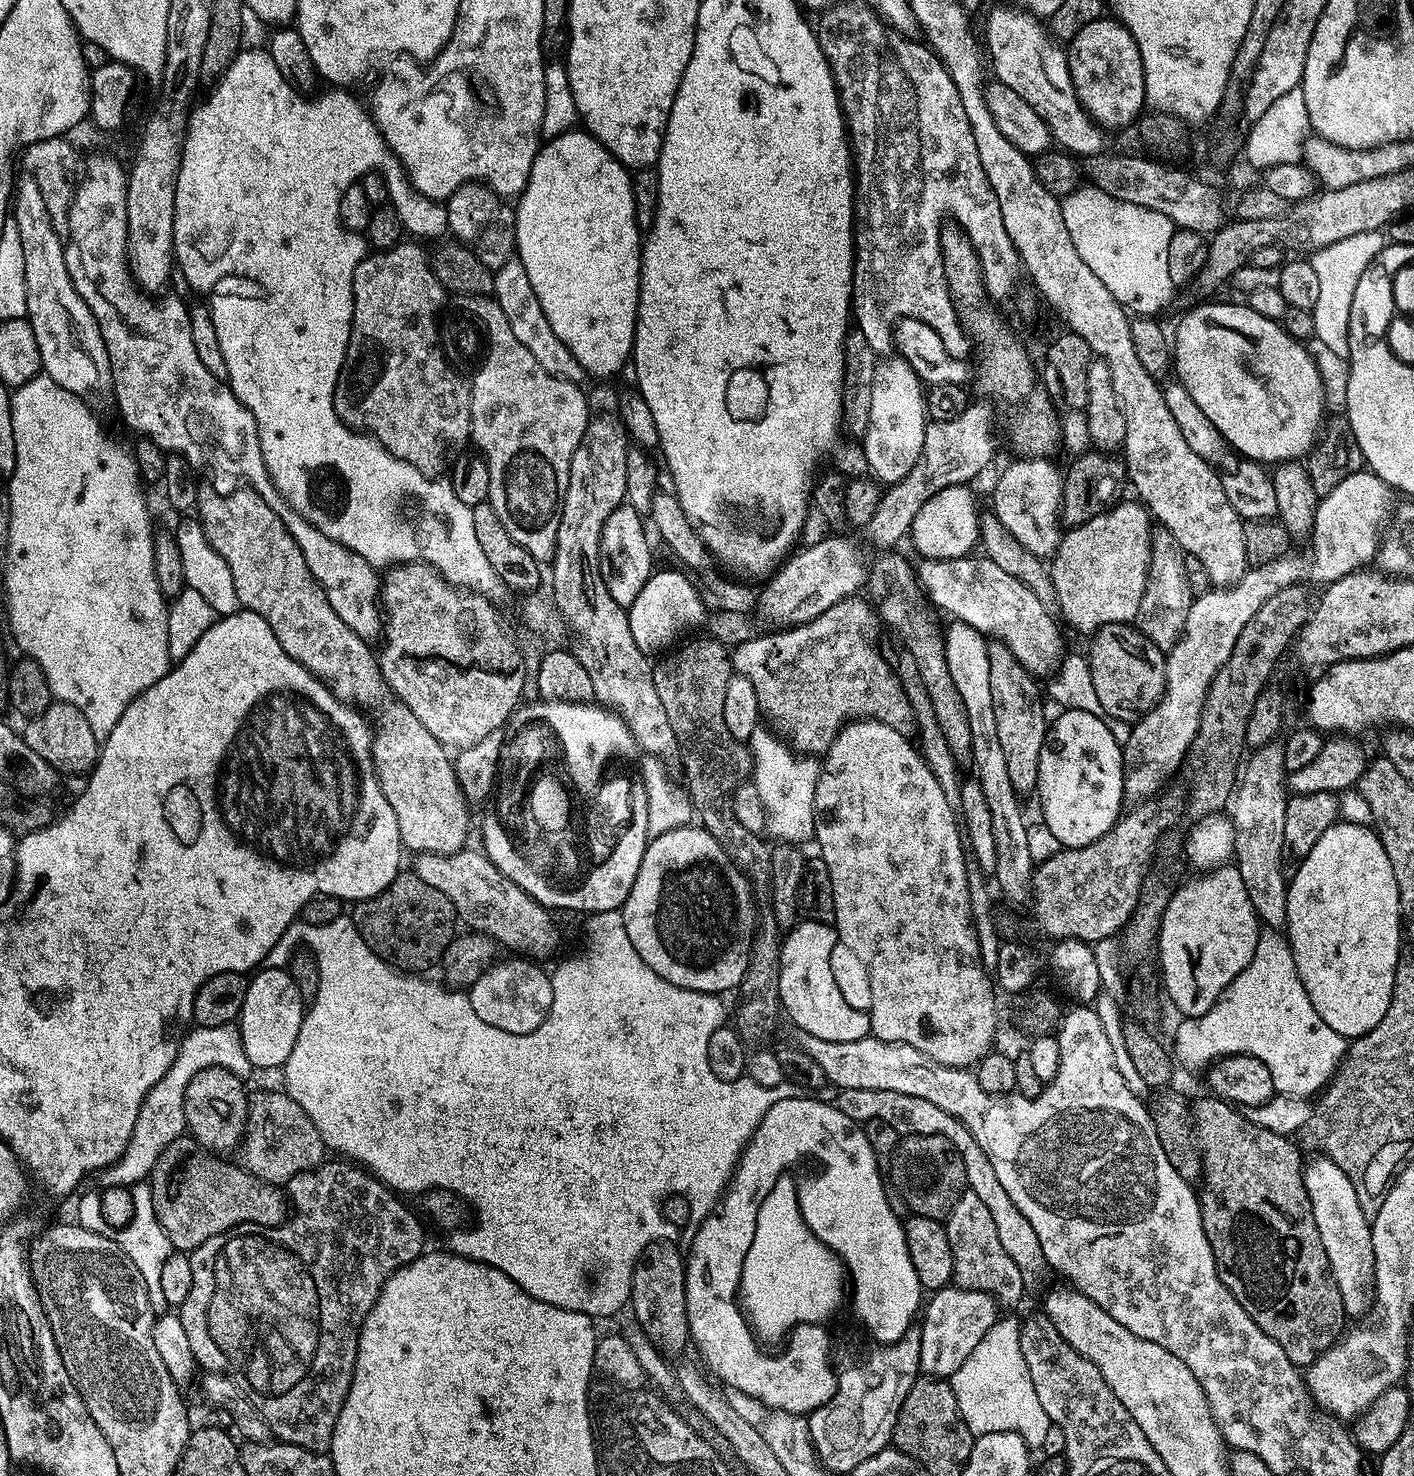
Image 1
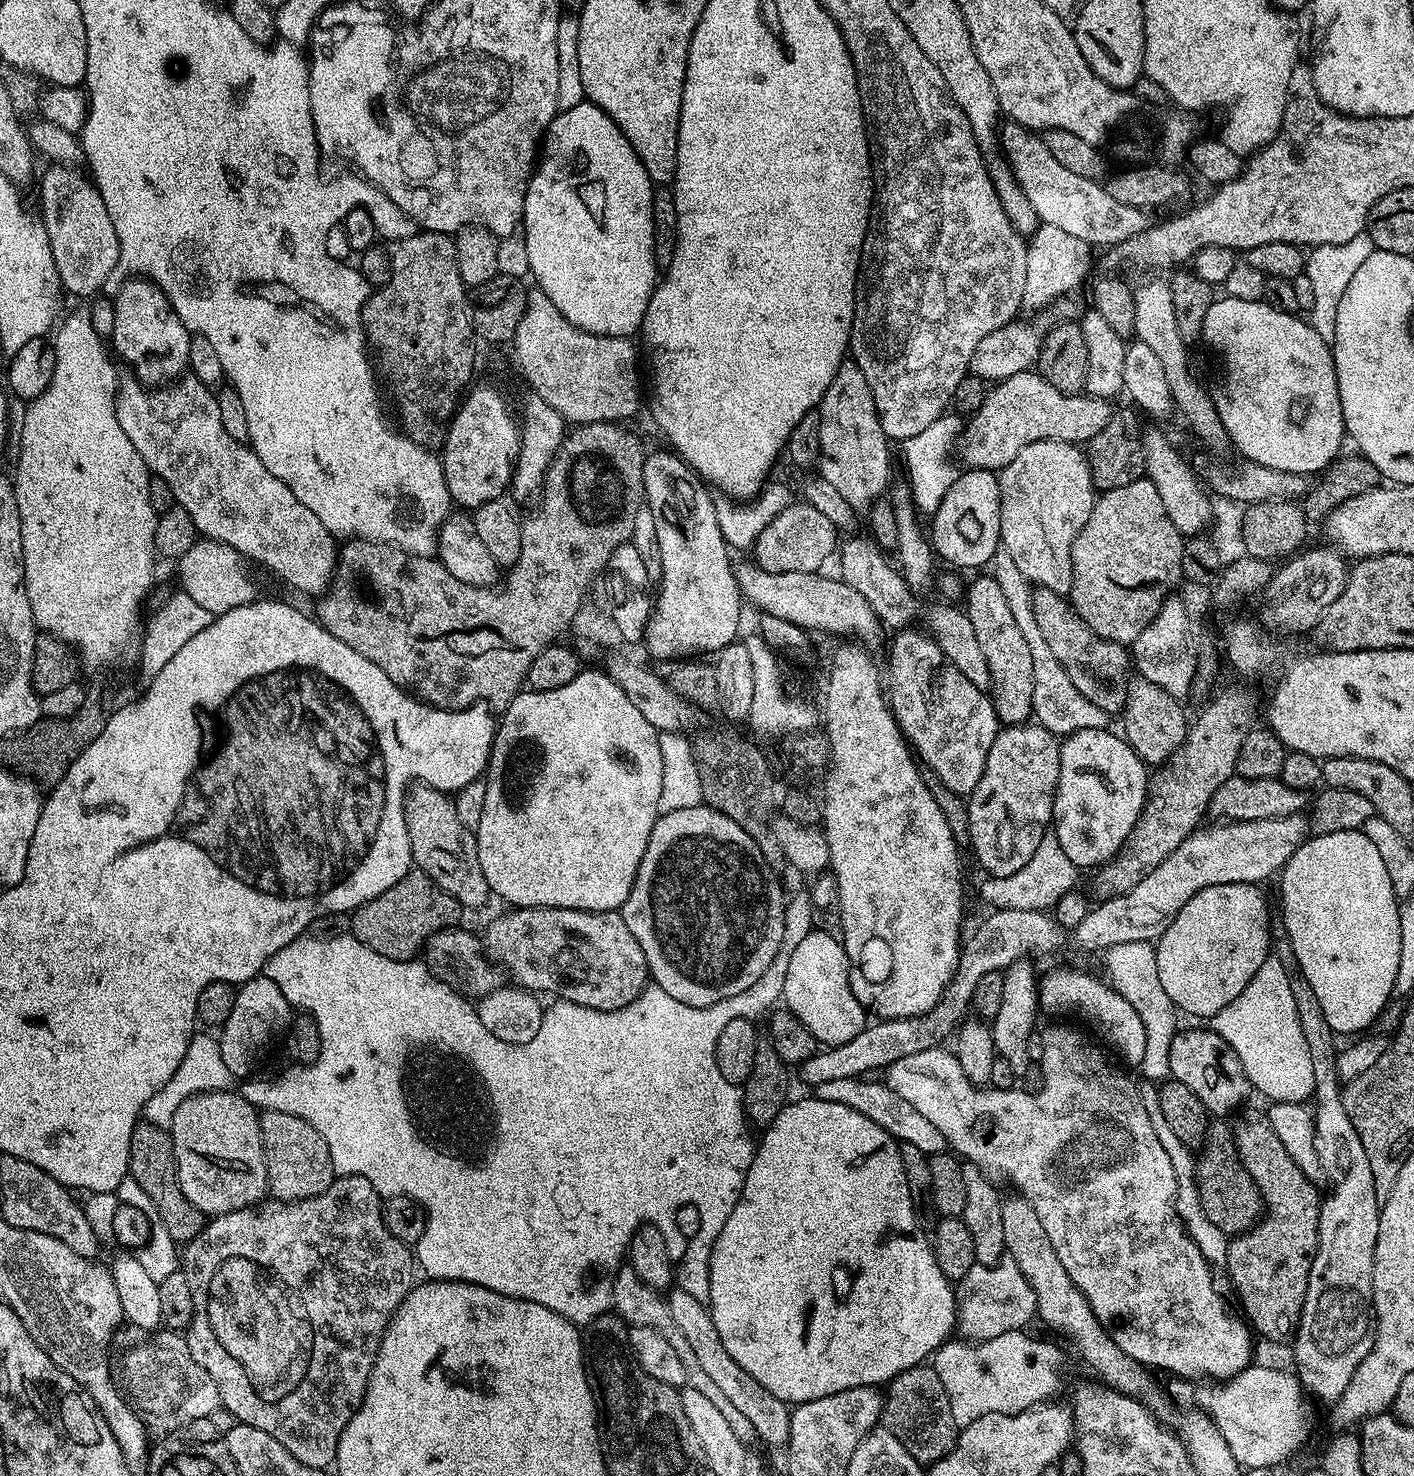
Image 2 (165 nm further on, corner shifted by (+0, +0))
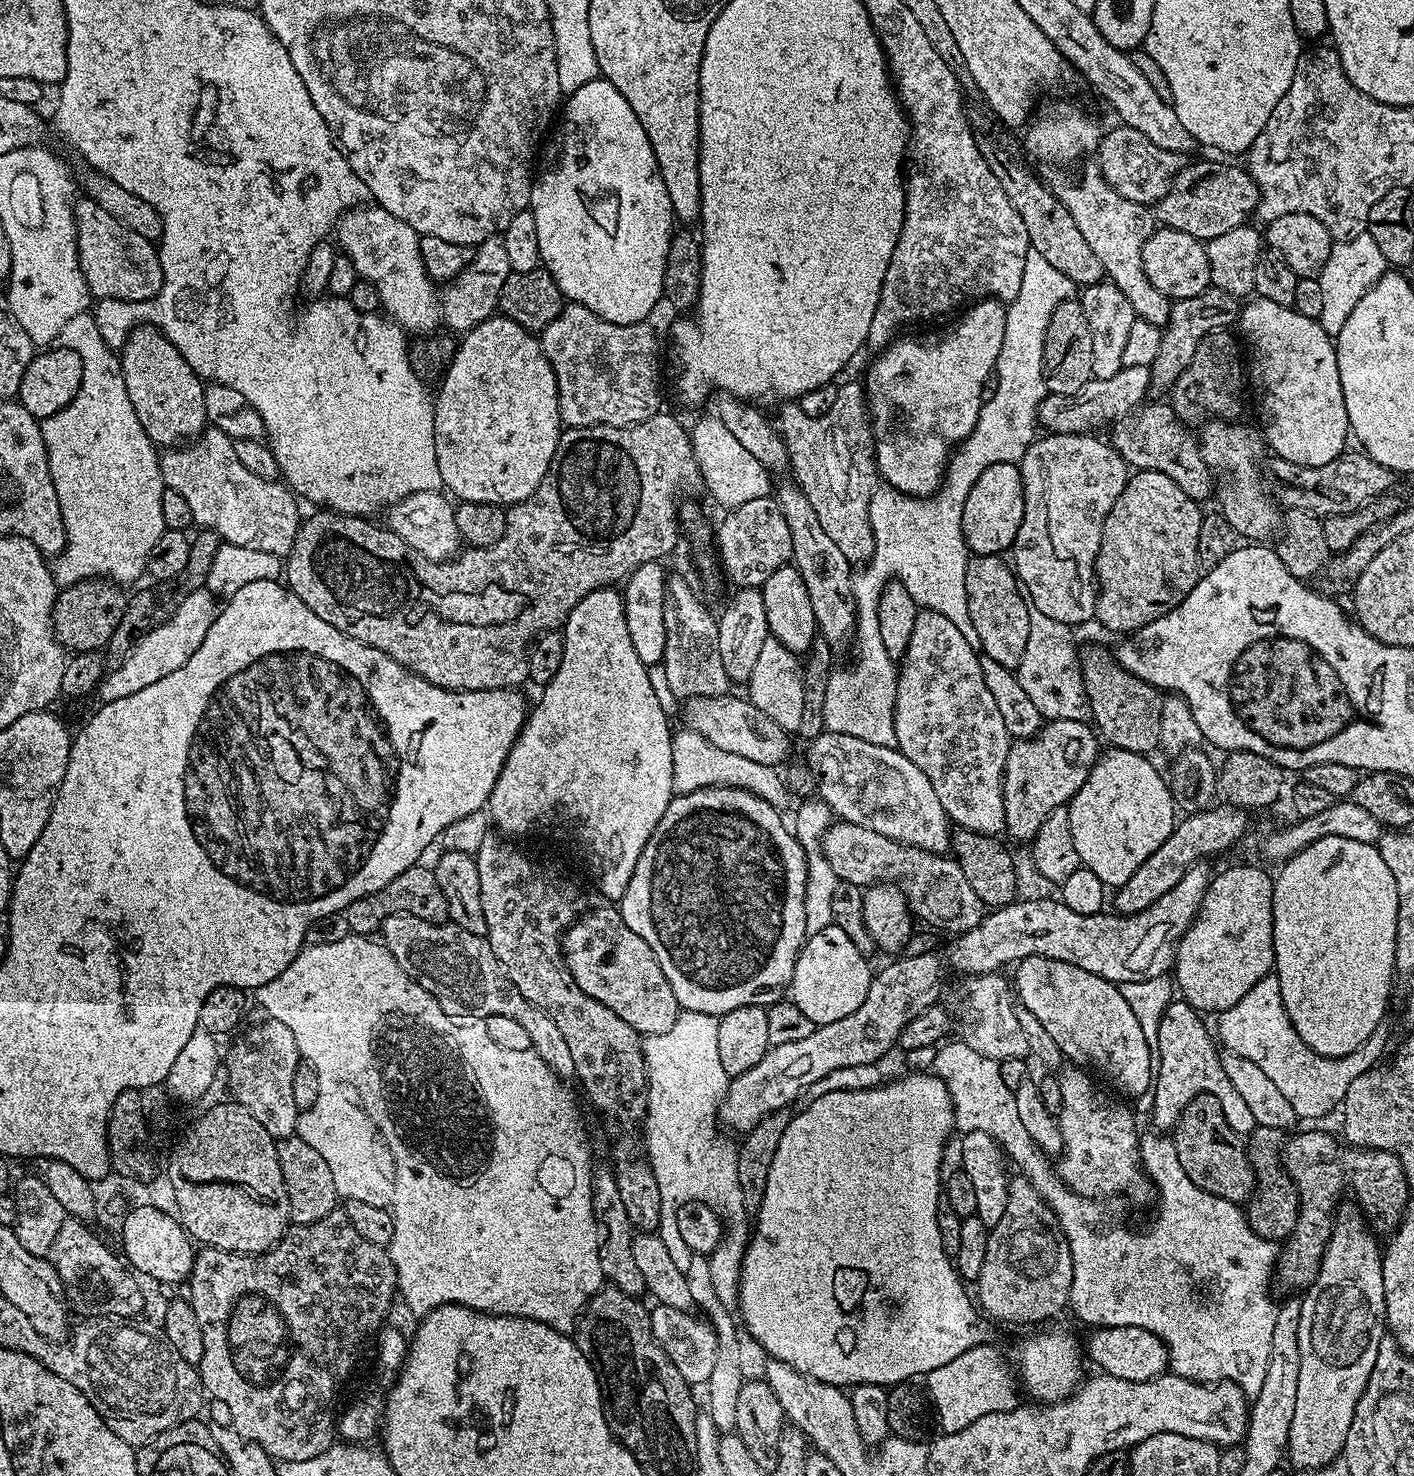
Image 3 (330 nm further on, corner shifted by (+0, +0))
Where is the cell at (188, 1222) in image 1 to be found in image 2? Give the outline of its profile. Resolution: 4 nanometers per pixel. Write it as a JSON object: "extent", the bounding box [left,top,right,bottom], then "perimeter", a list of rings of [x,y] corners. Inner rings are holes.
{"extent":[128,1122,206,1242],"perimeter":[[[141,1122],[136,1125],[134,1134],[130,1138],[130,1158],[128,1159],[130,1180],[144,1191],[144,1196],[156,1207],[155,1219],[170,1234],[170,1238],[177,1242],[193,1240],[203,1230],[206,1217],[199,1212],[182,1194],[176,1177],[176,1163],[172,1149],[171,1135],[163,1128]]]}

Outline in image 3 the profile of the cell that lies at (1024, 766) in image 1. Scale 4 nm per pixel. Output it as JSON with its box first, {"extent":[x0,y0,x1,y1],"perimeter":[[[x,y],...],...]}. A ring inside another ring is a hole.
{"extent":[966,555,1030,670],"perimeter":[[[973,555],[969,559],[966,566],[966,598],[970,606],[970,622],[974,622],[974,630],[978,630],[980,648],[987,656],[994,658],[994,662],[1015,670],[1020,667],[1020,659],[1026,650],[1026,638],[1030,638],[1030,604],[1015,571],[1002,561],[1000,556]]]}

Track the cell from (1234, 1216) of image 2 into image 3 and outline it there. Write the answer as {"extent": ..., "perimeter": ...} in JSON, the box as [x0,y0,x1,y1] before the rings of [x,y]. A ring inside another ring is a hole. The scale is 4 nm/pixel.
{"extent":[1246,1126,1300,1242],"perimeter":[[[1258,1126],[1246,1137],[1248,1157],[1256,1175],[1258,1191],[1246,1204],[1246,1219],[1253,1232],[1273,1242],[1283,1242],[1292,1235],[1300,1213],[1298,1190],[1284,1168],[1286,1136],[1281,1129]]]}

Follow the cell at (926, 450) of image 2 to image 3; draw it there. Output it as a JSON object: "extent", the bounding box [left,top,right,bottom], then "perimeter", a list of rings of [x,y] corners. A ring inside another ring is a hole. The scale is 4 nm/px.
{"extent":[826,250,1074,734],"perimeter":[[[1031,250],[1026,254],[1026,270],[1022,274],[1022,286],[1018,290],[1018,298],[1014,298],[1007,305],[1006,330],[1002,334],[1002,350],[998,350],[998,362],[994,373],[996,393],[993,396],[991,393],[981,404],[974,430],[953,451],[948,466],[944,469],[944,480],[940,483],[940,489],[923,498],[910,496],[907,492],[899,492],[886,483],[881,483],[874,490],[868,511],[873,534],[872,555],[866,566],[861,567],[852,577],[852,589],[856,599],[854,629],[856,669],[853,670],[852,676],[848,677],[844,677],[840,670],[833,671],[830,682],[826,686],[828,720],[832,720],[832,732],[842,734],[860,732],[860,708],[864,708],[864,728],[868,728],[872,720],[888,720],[888,708],[896,708],[898,668],[895,663],[886,662],[878,626],[879,598],[889,581],[899,581],[921,609],[942,614],[942,618],[950,618],[950,622],[958,626],[966,642],[970,642],[970,646],[974,649],[980,648],[978,630],[974,630],[974,622],[970,622],[970,606],[966,598],[966,566],[970,553],[968,543],[962,534],[962,508],[966,506],[966,498],[969,497],[974,482],[978,482],[982,470],[986,470],[986,466],[994,466],[998,462],[1017,463],[1024,457],[1032,441],[1037,439],[1040,403],[1044,401],[1046,395],[1044,387],[1046,330],[1050,326],[1050,314],[1054,314],[1054,310],[1062,302],[1073,299],[1072,291],[1074,291],[1072,280],[1056,270],[1054,266],[1050,266],[1041,254]]]}

